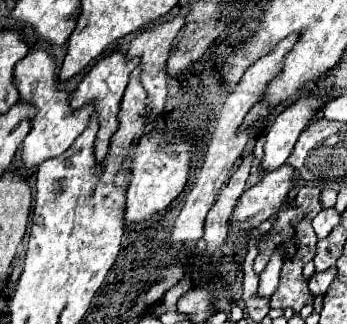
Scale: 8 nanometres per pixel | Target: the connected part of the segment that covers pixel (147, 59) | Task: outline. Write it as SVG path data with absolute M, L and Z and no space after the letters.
M176 16L168 22L160 22L156 26L146 28L144 32L140 32L128 50L128 58L140 58L140 70L142 70L142 86L148 92L148 102L146 102L146 112L144 112L144 120L146 124L154 120L156 114L160 114L164 110L164 98L166 98L166 86L168 86L168 78L166 78L166 58L168 52L172 48L172 40L176 38L178 30L184 26L184 16Z

